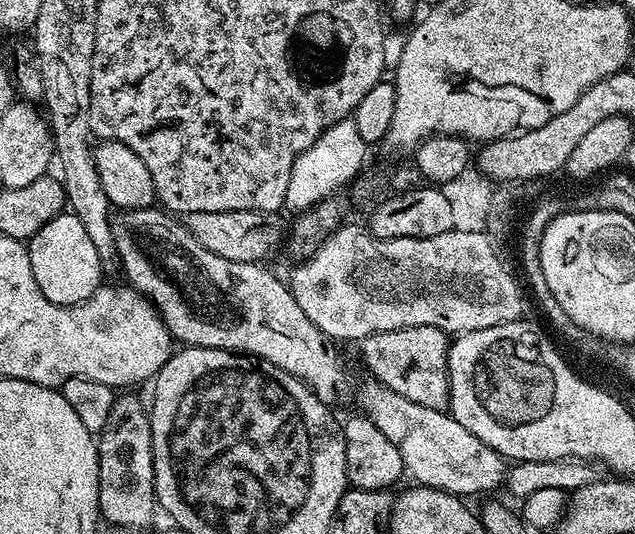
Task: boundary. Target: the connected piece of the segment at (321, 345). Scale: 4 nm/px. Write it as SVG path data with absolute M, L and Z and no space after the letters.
M149 208L146 210L129 210L120 212L115 215L112 223L112 235L114 236L114 244L117 246L117 256L120 258L120 269L126 279L127 285L138 293L143 294L149 302L155 306L156 311L160 313L160 319L166 324L166 328L171 332L173 339L177 343L184 346L205 346L206 348L214 348L215 350L235 350L245 354L251 354L253 358L265 358L270 364L274 364L278 368L282 368L286 372L290 372L298 380L302 380L313 392L318 396L318 400L335 404L340 397L348 390L348 374L344 371L344 362L336 355L336 350L331 341L324 337L324 334L314 324L310 324L310 316L306 316L306 312L302 312L302 308L298 308L298 300L294 300L289 283L284 282L276 274L271 274L267 270L267 265L258 262L235 262L234 260L222 260L222 256L214 256L214 252L202 248L202 244L198 244L198 240L194 240L194 236L190 236L190 232L184 227L183 221L177 220L171 213L165 212L160 208Z

